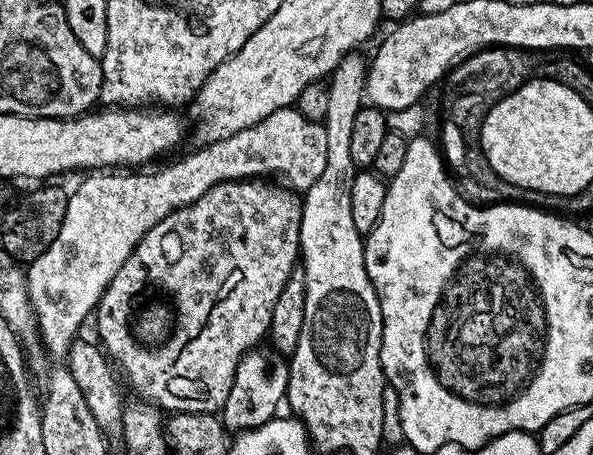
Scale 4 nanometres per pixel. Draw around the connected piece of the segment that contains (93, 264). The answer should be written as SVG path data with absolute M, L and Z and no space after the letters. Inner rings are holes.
M294 106L290 108L283 108L282 110L274 110L274 114L270 114L266 118L262 118L262 122L258 122L254 126L250 126L246 130L238 130L238 134L234 134L230 138L222 138L218 142L214 142L213 144L205 144L203 146L197 147L195 149L197 152L192 152L189 154L188 157L185 158L185 160L178 160L174 164L168 165L166 168L160 169L158 172L144 172L148 170L136 170L133 172L136 172L133 174L133 176L116 176L120 174L113 174L111 171L104 170L101 171L99 174L88 174L85 176L88 176L85 178L84 181L81 182L80 185L77 186L76 189L71 189L69 198L68 198L68 205L66 206L66 218L62 218L62 230L58 230L58 238L54 238L54 242L50 242L50 246L47 248L45 252L41 256L39 256L36 261L34 261L33 264L27 265L26 268L26 275L28 278L28 297L30 298L30 302L32 303L32 313L36 316L36 323L35 327L38 329L38 336L40 339L40 336L42 339L44 339L44 344L46 347L49 348L52 352L60 352L60 354L67 353L68 347L72 345L74 337L77 335L76 332L79 330L80 327L84 324L84 319L91 317L93 315L94 309L97 304L100 303L100 299L102 298L102 294L107 290L108 283L112 281L114 278L114 274L118 274L118 270L122 270L122 266L126 262L126 258L130 258L130 254L135 250L135 248L138 246L138 242L144 235L147 234L147 232L155 226L158 222L162 222L162 218L166 218L168 215L170 215L171 212L173 212L176 208L181 208L182 206L186 206L187 204L193 204L195 200L198 198L202 198L202 194L206 194L206 190L210 190L214 186L218 186L219 184L225 184L226 182L230 182L231 180L254 180L257 178L275 178L277 181L283 182L287 187L293 189L293 190L307 190L310 186L314 186L314 182L318 182L318 178L322 178L322 170L326 166L326 130L324 129L323 123L318 120L311 120L310 118L306 118L303 116L300 111L298 111Z

